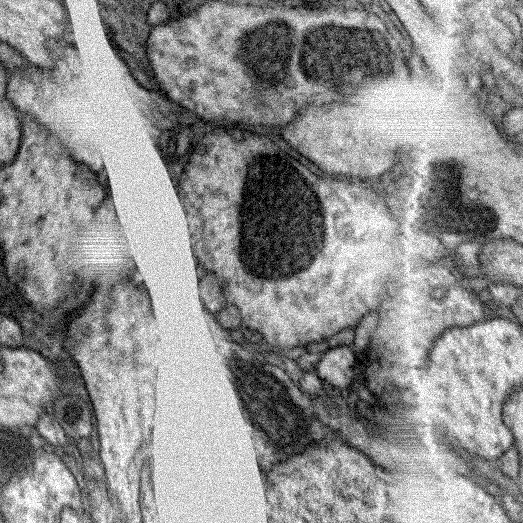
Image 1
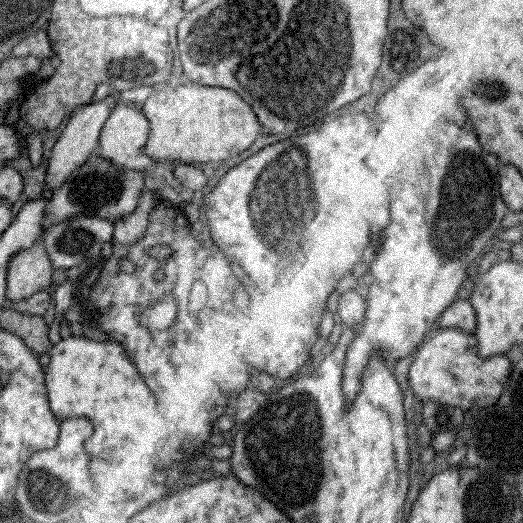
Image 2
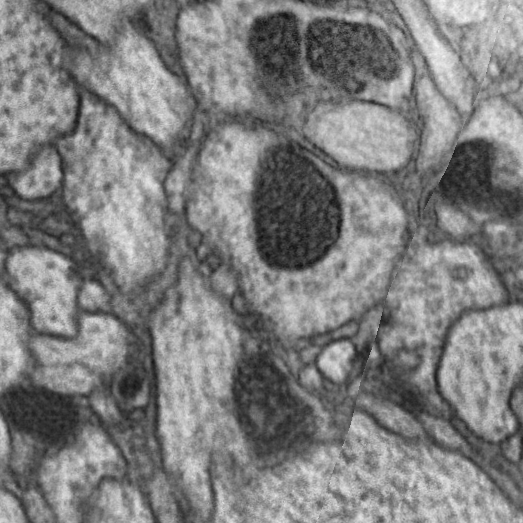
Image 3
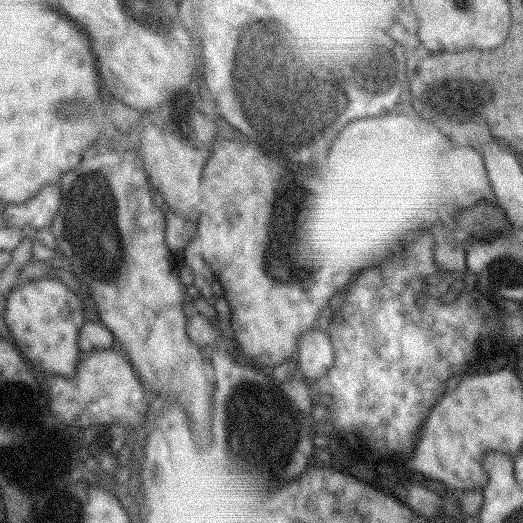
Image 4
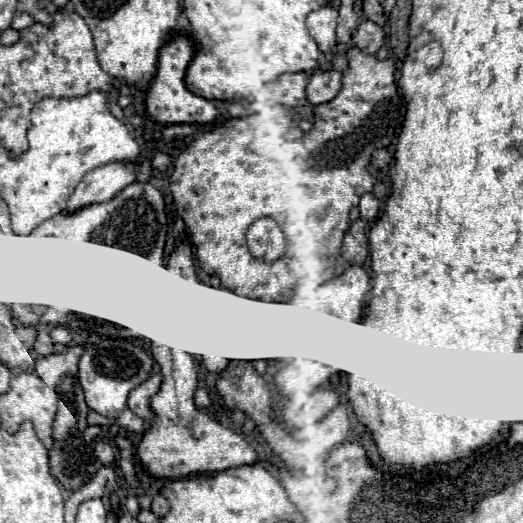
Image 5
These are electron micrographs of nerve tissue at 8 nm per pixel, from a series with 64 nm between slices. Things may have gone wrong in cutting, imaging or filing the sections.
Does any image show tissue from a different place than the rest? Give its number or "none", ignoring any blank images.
5

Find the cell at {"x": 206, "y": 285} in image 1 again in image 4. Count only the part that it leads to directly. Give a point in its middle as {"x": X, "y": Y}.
{"x": 200, "y": 329}

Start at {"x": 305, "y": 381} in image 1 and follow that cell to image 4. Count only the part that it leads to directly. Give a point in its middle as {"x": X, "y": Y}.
{"x": 297, "y": 392}

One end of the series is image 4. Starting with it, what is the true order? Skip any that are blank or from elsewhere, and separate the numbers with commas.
4, 2, 3, 1

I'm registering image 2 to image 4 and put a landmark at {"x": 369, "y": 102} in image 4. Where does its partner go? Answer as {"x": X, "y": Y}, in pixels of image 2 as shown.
{"x": 214, "y": 74}

